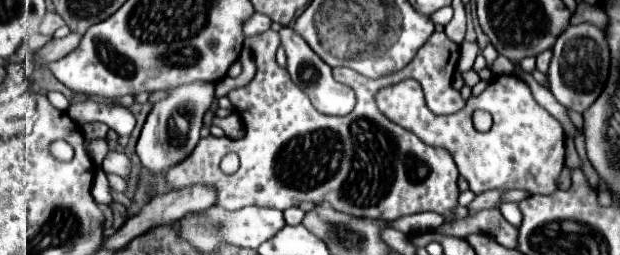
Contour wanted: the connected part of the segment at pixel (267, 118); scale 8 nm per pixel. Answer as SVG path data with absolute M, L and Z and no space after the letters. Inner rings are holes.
M269 29L255 37L247 37L243 45L253 53L257 71L245 87L233 89L227 97L245 123L247 133L239 141L227 137L215 139L213 135L199 139L191 155L167 171L167 181L173 189L193 183L209 183L219 193L217 205L225 209L259 205L285 211L297 207L301 201L329 201L337 211L387 221L421 211L453 213L459 197L459 171L451 153L425 145L417 135L389 121L373 103L377 89L411 77L421 83L427 107L434 114L461 111L465 99L451 85L459 45L445 33L433 33L405 69L379 79L369 79L347 67L335 67L335 79L339 83L349 83L357 95L357 109L343 117L319 113L305 93L293 85L287 71L277 65L277 31ZM231 151L239 155L241 165L233 175L225 175L219 163Z

